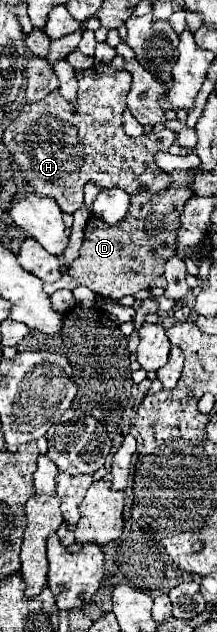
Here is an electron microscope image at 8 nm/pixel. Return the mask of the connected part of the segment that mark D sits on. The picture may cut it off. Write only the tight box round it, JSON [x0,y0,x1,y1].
[68,169,196,299]

